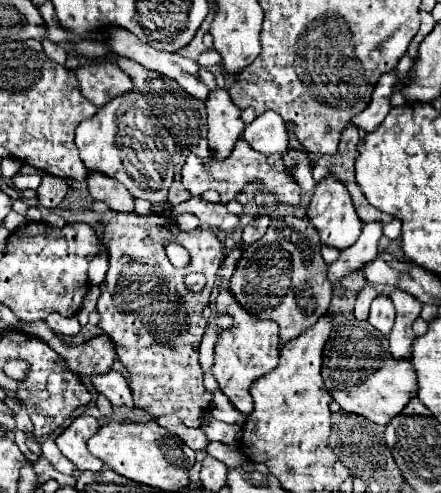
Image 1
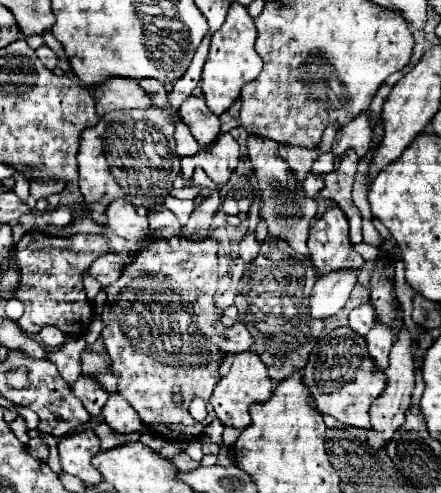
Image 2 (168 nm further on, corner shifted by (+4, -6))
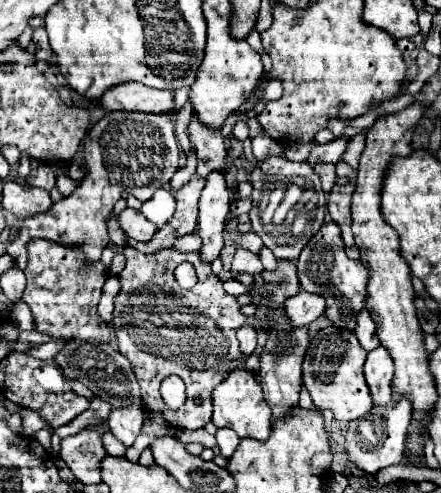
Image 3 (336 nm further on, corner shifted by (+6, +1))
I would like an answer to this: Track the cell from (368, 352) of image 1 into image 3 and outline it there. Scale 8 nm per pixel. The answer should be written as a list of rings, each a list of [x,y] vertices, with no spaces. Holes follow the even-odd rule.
[[[327,326],[319,330],[307,348],[305,360],[303,360],[303,384],[307,386],[313,404],[319,410],[331,410],[335,420],[339,422],[351,422],[363,418],[371,408],[371,396],[369,388],[365,388],[365,376],[363,376],[363,364],[365,364],[367,350],[357,344],[355,334]]]

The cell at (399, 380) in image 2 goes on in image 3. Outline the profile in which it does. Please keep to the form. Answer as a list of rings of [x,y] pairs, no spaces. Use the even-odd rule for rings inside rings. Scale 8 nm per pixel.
[[[397,400],[387,404],[385,408],[371,408],[369,416],[363,416],[361,420],[351,422],[345,434],[345,454],[349,462],[365,474],[377,474],[385,466],[399,464],[403,460],[405,432],[409,426],[411,412],[413,410],[409,408],[407,400]]]

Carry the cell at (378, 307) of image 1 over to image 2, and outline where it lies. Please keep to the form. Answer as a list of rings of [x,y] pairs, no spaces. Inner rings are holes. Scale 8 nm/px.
[[[375,319],[371,331],[367,333],[367,349],[371,359],[375,359],[375,365],[383,371],[387,367],[387,353],[393,343],[393,329],[379,319]]]

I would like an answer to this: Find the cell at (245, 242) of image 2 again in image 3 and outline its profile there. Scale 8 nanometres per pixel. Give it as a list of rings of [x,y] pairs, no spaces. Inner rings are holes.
[[[237,248],[237,254],[235,254],[233,264],[231,264],[231,272],[233,274],[251,274],[251,276],[257,276],[263,270],[265,268],[263,268],[261,260],[253,252],[249,252],[245,248]]]

